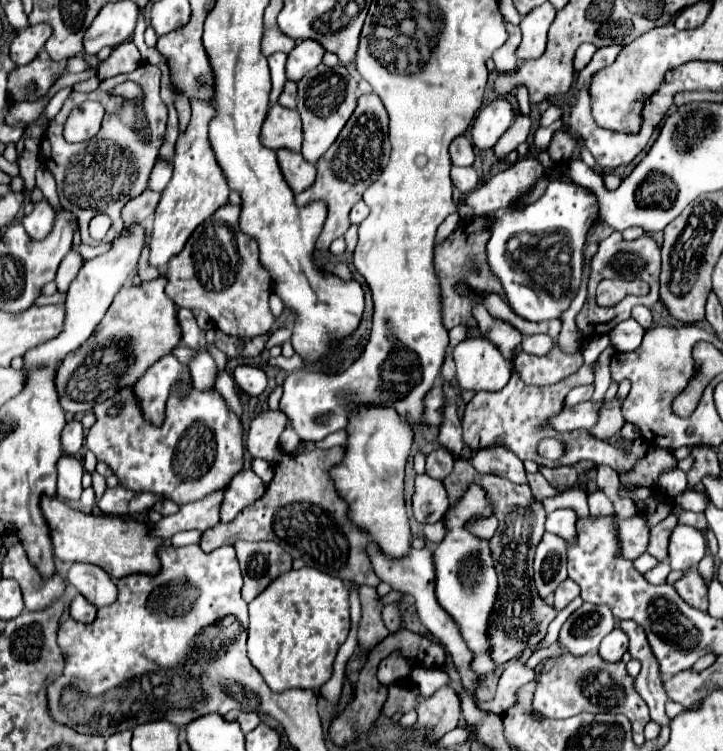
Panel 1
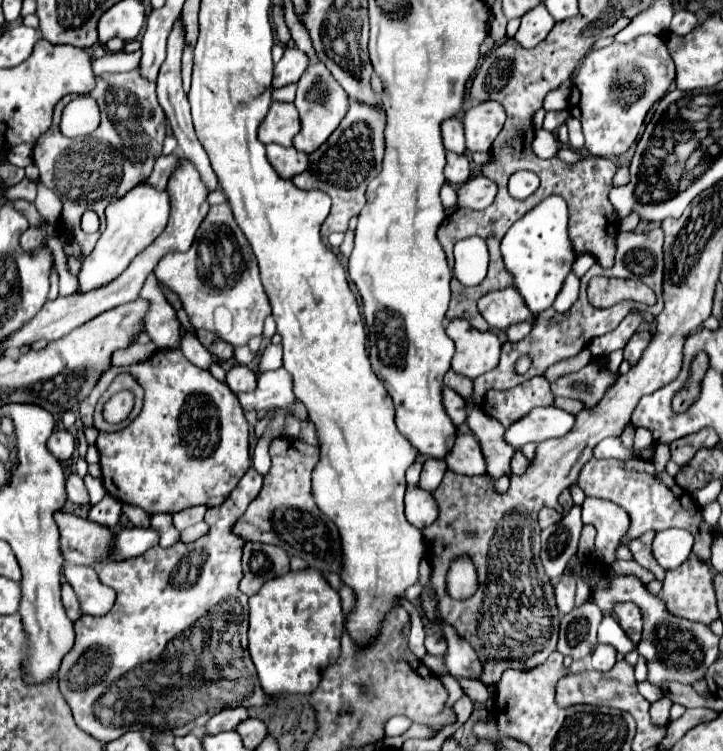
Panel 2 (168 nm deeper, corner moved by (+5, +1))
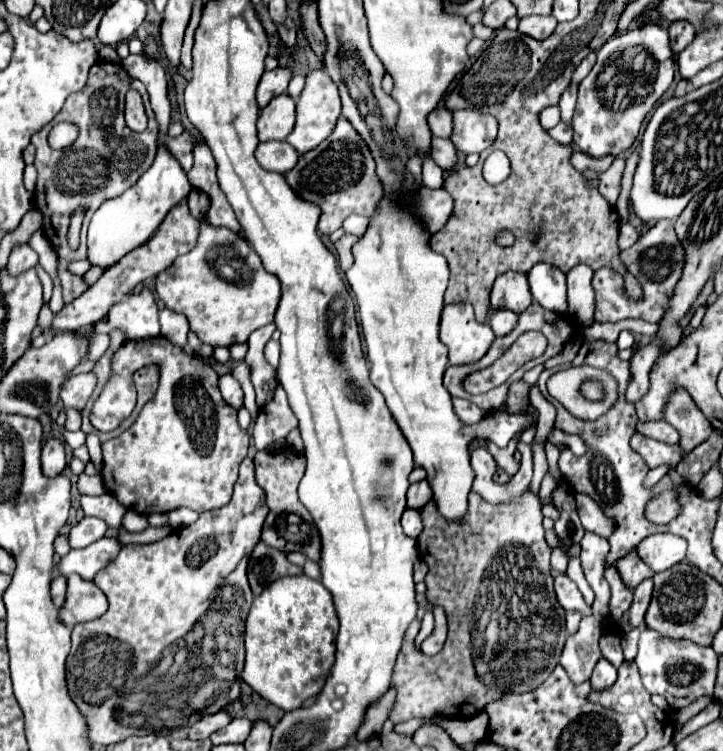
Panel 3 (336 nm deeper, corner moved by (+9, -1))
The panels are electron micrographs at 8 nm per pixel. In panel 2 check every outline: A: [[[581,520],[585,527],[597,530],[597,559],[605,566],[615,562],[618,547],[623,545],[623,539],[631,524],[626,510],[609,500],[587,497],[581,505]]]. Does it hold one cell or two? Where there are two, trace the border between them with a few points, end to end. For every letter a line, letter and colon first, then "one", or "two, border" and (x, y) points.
A: one

